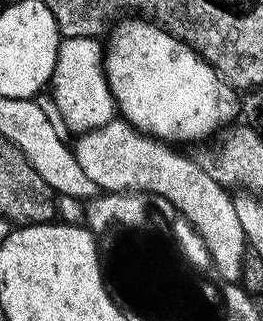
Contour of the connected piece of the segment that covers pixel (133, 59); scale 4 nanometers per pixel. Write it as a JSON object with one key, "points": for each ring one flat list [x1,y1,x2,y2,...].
{"points":[[143,17,124,18,107,32,104,47,106,81,124,122,172,145,207,140,223,123,233,122,237,92,196,50,159,23]]}

